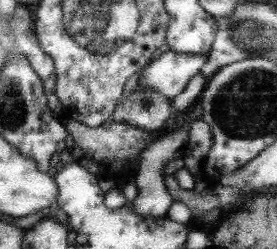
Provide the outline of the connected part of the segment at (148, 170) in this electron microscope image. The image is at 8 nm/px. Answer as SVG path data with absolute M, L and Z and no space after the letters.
M201 102L190 109L187 115L184 117L183 122L178 130L171 131L171 133L165 133L164 137L158 139L150 147L146 148L140 153L140 163L138 163L138 170L136 171L136 177L134 177L134 183L136 185L136 197L131 201L132 206L137 214L159 218L166 216L168 209L172 207L175 199L172 197L170 191L168 191L165 184L164 166L173 160L184 158L187 149L186 143L189 141L189 125L194 118L202 118L204 113Z

